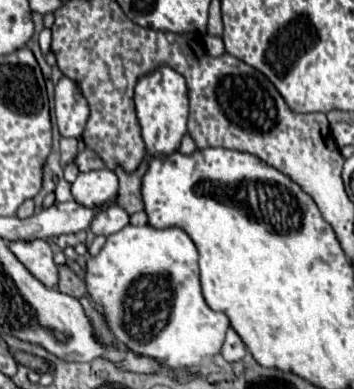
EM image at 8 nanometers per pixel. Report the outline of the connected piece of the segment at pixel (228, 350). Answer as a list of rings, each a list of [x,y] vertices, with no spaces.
[[[228,328],[228,334],[226,334],[224,346],[222,346],[222,356],[224,356],[224,360],[228,360],[228,362],[238,362],[238,360],[244,358],[244,354],[246,354],[244,342],[242,342],[240,336],[234,332],[234,328]]]

